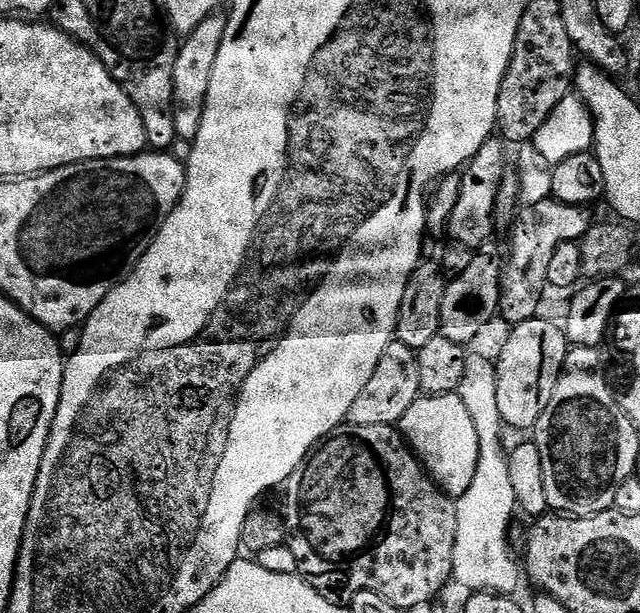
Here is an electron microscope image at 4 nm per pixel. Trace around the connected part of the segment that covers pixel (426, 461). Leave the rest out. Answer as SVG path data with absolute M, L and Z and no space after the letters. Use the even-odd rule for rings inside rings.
M447 393L430 397L422 395L406 411L398 426L404 434L417 461L421 462L427 476L440 486L445 497L459 499L466 495L470 483L474 483L474 475L478 471L478 431L474 427L474 419L470 419L470 411L466 411L466 403L456 393Z

